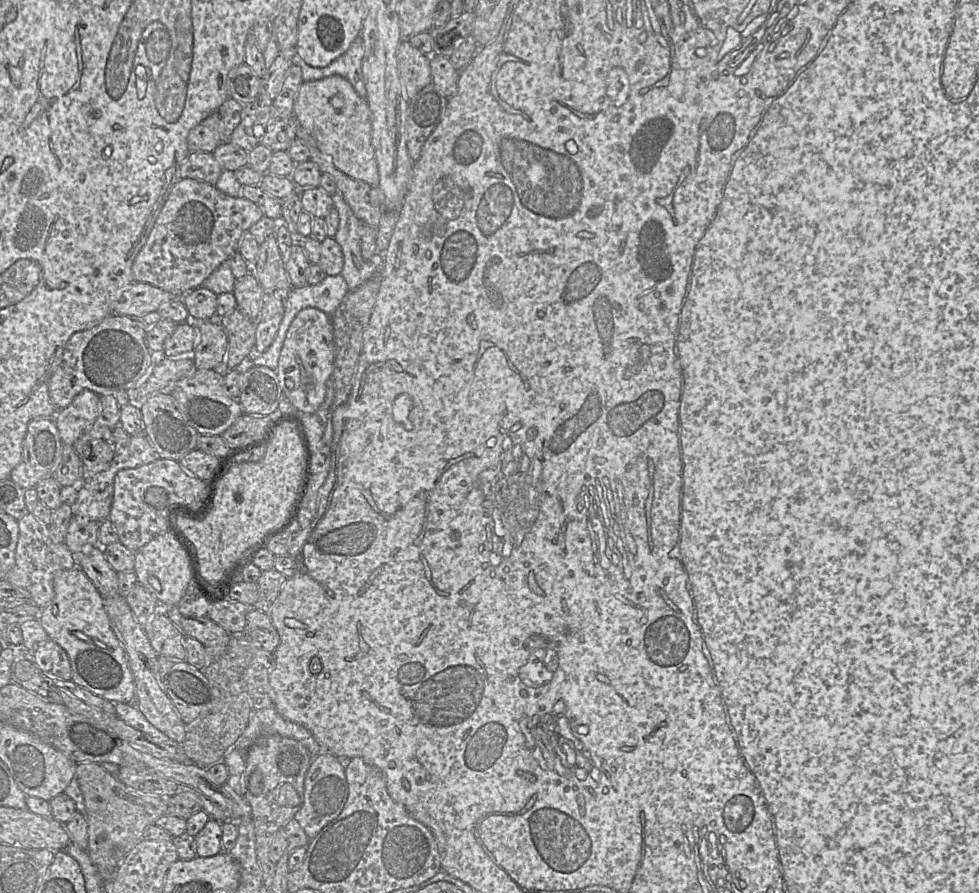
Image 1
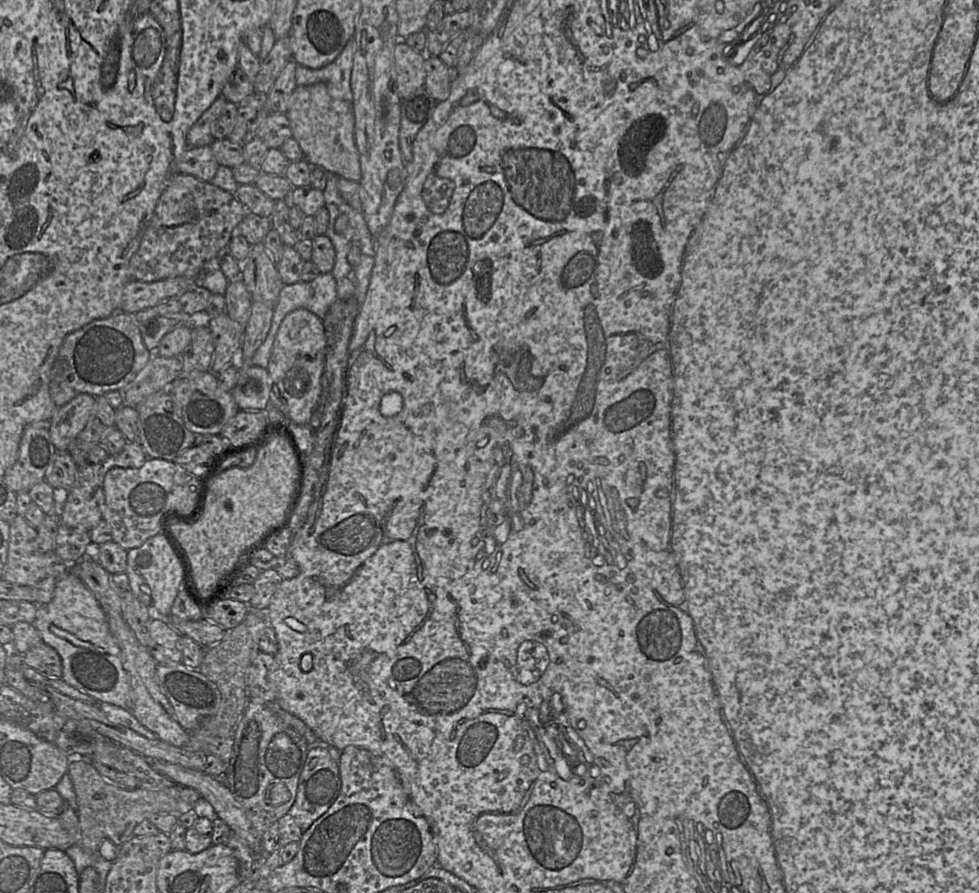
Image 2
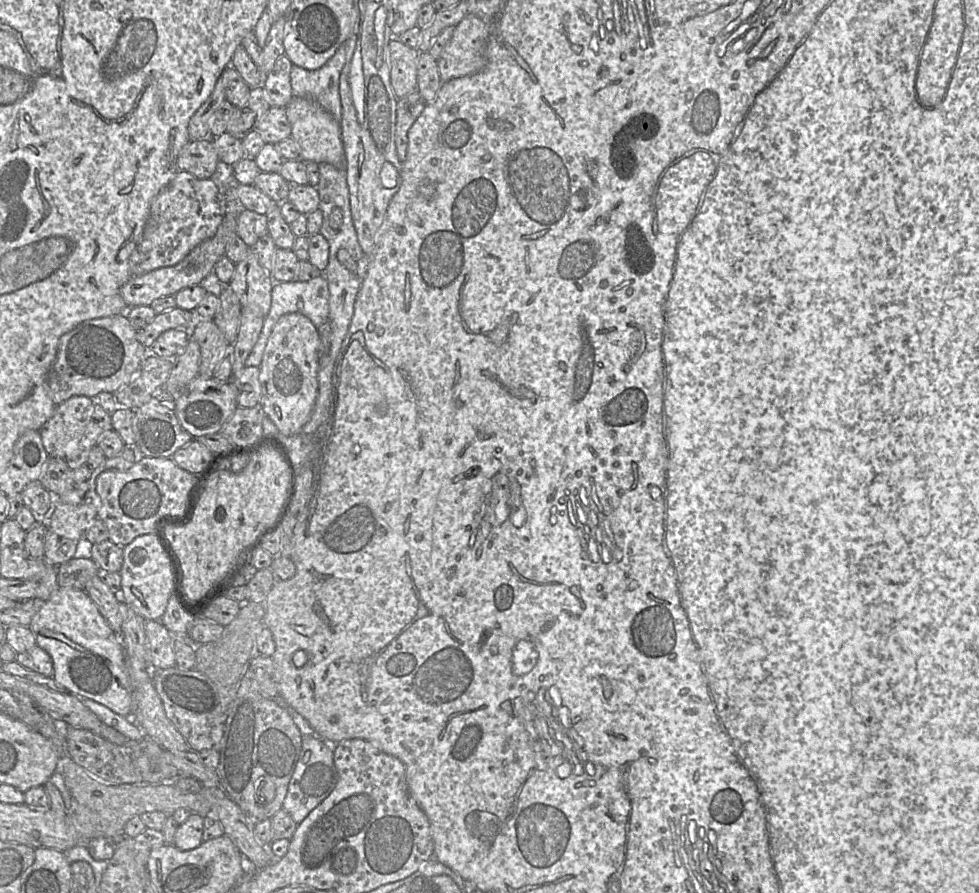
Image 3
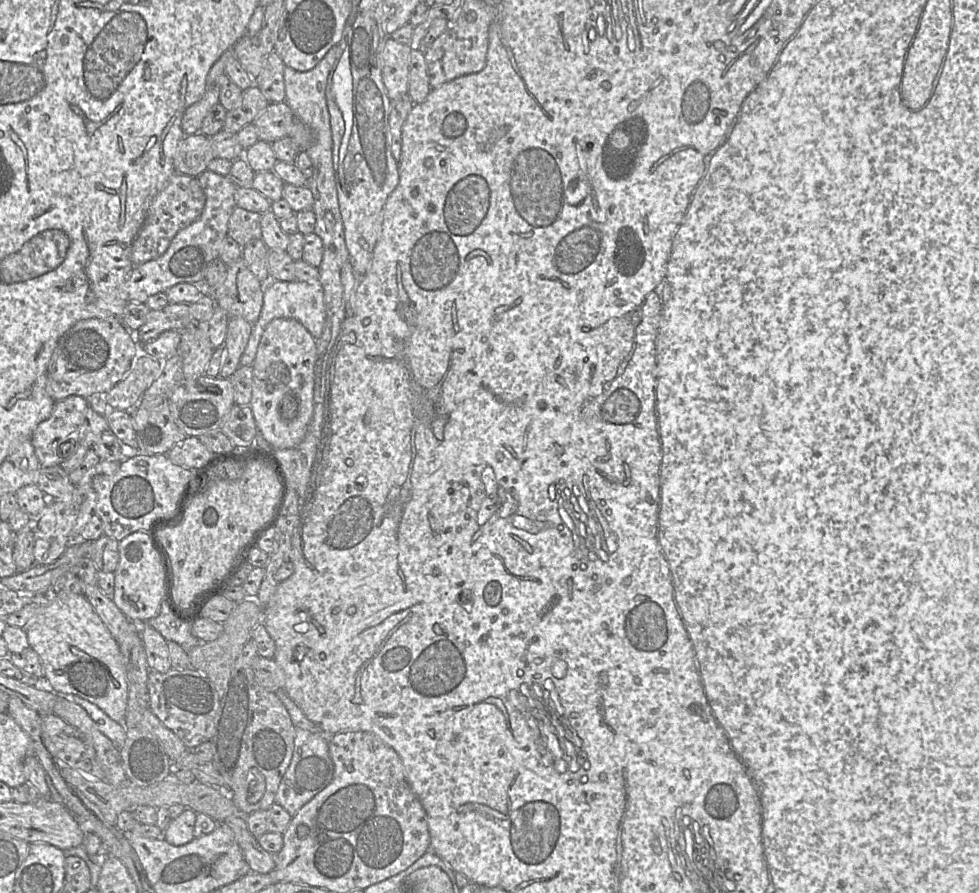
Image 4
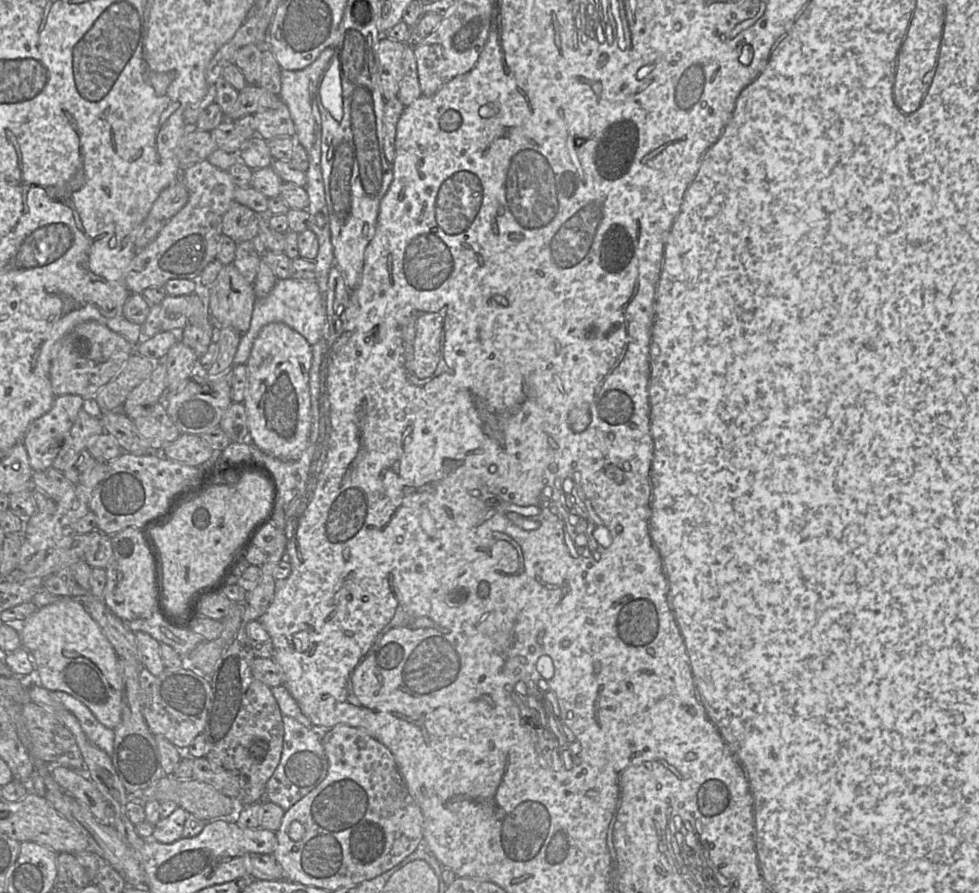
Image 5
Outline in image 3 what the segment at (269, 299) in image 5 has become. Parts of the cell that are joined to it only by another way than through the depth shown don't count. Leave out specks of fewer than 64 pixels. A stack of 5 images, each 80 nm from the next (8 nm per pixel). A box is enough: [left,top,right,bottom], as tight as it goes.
[245,273,329,367]

